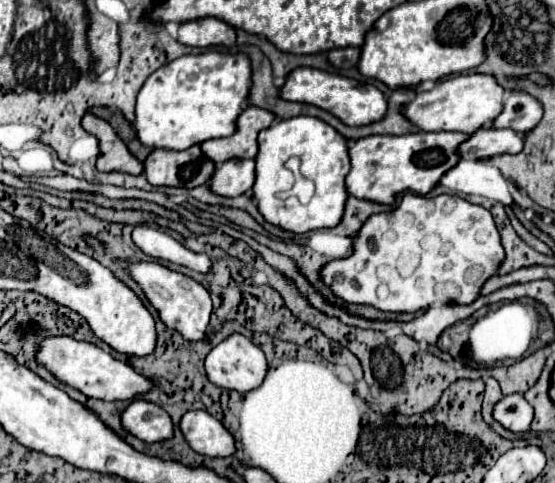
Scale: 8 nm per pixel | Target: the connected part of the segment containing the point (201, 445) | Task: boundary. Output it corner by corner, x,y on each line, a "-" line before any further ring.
193,410
181,420
183,436
189,446
209,458
227,458
235,454
235,438
231,432
209,412

